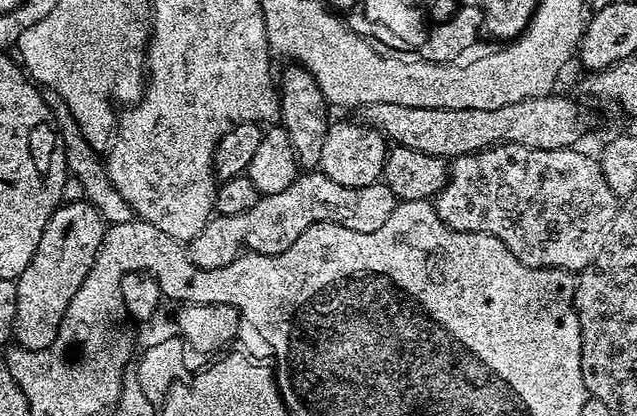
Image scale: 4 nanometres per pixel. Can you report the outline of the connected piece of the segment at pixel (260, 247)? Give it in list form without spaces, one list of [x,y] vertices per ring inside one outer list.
[[[305,171],[293,180],[291,187],[283,187],[283,191],[275,191],[275,195],[262,195],[255,203],[255,207],[251,207],[251,211],[242,211],[240,215],[214,215],[210,217],[207,227],[203,227],[203,231],[199,231],[199,235],[195,235],[195,239],[188,242],[187,256],[189,260],[197,264],[198,269],[218,269],[219,267],[227,267],[227,263],[238,260],[241,254],[246,251],[263,255],[279,255],[283,251],[287,251],[287,247],[291,247],[291,243],[295,243],[295,239],[299,239],[299,235],[303,235],[303,231],[307,231],[307,227],[311,227],[315,223],[335,223],[339,227],[347,227],[351,231],[367,231],[368,233],[379,231],[379,227],[383,227],[383,223],[387,223],[387,219],[391,219],[391,211],[395,211],[398,203],[391,187],[387,187],[384,183],[367,187],[343,187],[343,183],[335,183],[335,179],[331,179],[324,171]]]

